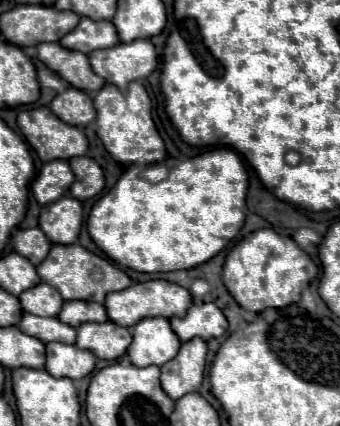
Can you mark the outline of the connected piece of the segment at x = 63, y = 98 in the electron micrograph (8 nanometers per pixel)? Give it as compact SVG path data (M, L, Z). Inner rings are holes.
M66 88L54 98L54 104L50 102L50 106L54 106L54 112L56 116L60 116L60 120L72 126L82 128L96 118L92 98L78 88Z

